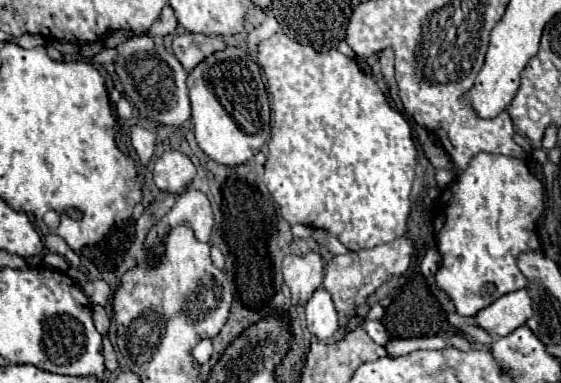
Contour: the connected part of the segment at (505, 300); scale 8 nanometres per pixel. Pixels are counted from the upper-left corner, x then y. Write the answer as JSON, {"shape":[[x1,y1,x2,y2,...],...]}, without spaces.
{"shape":[[525,289,507,293,483,307,473,319,493,337,505,337,531,317,531,299]]}

